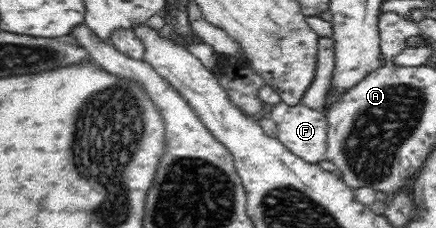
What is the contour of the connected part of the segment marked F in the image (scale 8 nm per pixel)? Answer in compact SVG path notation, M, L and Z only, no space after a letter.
M279 102L267 108L267 116L275 122L276 138L282 141L282 144L293 152L296 156L302 158L310 164L319 164L327 160L327 134L329 131L329 122L322 110L314 110L302 104L290 106L284 102Z

